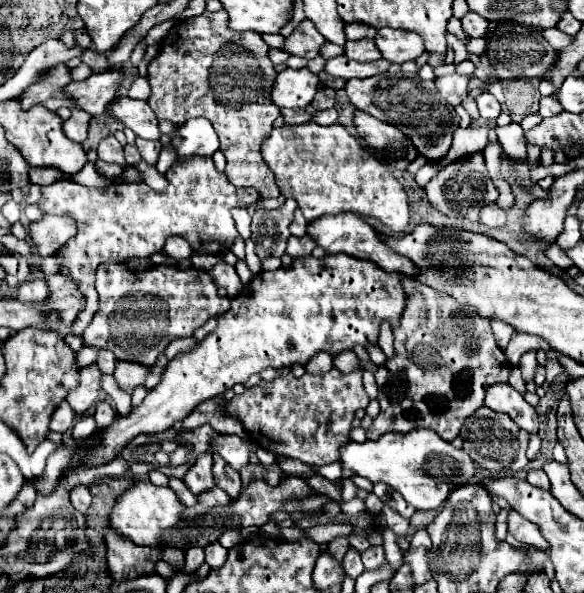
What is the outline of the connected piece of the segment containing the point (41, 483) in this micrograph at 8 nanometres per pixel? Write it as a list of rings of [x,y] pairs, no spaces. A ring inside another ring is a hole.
[[[327,254],[323,260],[317,260],[313,256],[297,258],[287,268],[279,268],[275,272],[261,272],[249,284],[245,284],[241,292],[231,300],[229,312],[217,318],[217,328],[213,330],[213,334],[207,334],[205,340],[199,342],[193,350],[177,354],[167,364],[165,372],[161,374],[161,382],[147,392],[145,400],[139,406],[131,408],[125,418],[117,416],[109,428],[97,430],[95,434],[81,440],[71,438],[69,442],[63,442],[53,454],[49,454],[45,472],[39,478],[31,478],[29,482],[39,494],[49,496],[59,486],[61,478],[69,474],[69,470],[77,466],[101,466],[115,460],[135,436],[159,434],[169,430],[177,420],[189,416],[201,402],[223,394],[235,384],[247,382],[251,374],[259,374],[267,366],[275,370],[289,368],[297,362],[307,364],[317,352],[329,352],[331,356],[337,356],[345,350],[351,350],[355,344],[375,344],[381,322],[397,326],[403,308],[405,294],[401,290],[401,274],[385,272],[377,264],[367,264],[367,260],[359,260],[347,254]]]

